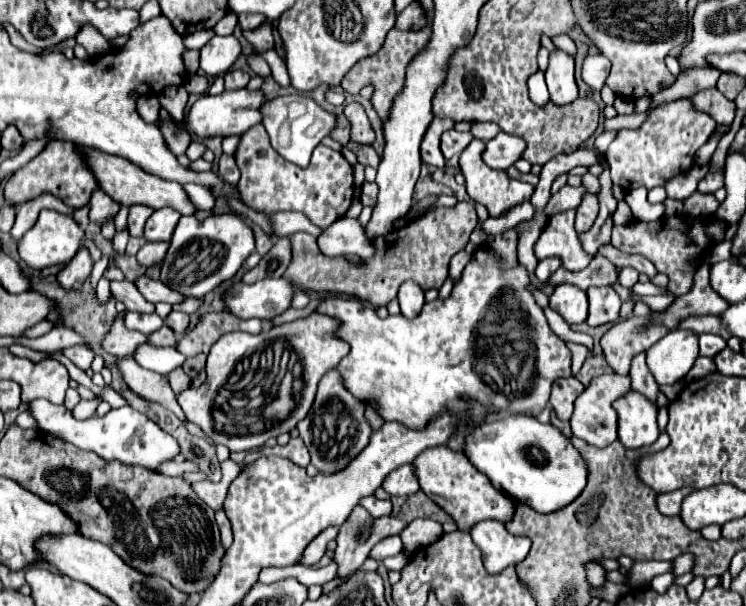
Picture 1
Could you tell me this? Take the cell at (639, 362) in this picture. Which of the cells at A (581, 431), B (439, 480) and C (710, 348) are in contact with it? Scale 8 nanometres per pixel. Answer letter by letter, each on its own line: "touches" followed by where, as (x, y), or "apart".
A: touches (630, 381)
B: apart
C: apart

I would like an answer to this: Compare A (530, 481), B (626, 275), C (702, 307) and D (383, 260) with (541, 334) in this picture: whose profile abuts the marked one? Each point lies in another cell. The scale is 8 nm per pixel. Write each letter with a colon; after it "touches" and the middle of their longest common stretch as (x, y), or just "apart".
A: touches (513, 413)
B: apart
C: apart
D: touches (352, 296)

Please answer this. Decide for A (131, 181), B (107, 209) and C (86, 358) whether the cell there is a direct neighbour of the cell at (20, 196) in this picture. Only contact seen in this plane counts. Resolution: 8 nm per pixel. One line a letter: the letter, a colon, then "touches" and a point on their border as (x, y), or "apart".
A: touches (89, 167)
B: touches (91, 196)
C: apart

